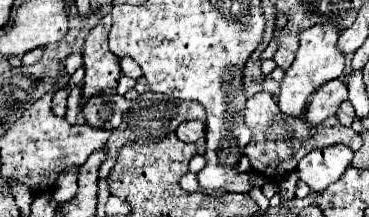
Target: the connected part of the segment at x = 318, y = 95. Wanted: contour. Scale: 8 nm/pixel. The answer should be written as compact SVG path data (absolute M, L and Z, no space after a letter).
M335 79L313 93L311 103L307 107L307 121L311 125L319 125L327 117L335 115L339 105L347 99L347 85L341 79Z

